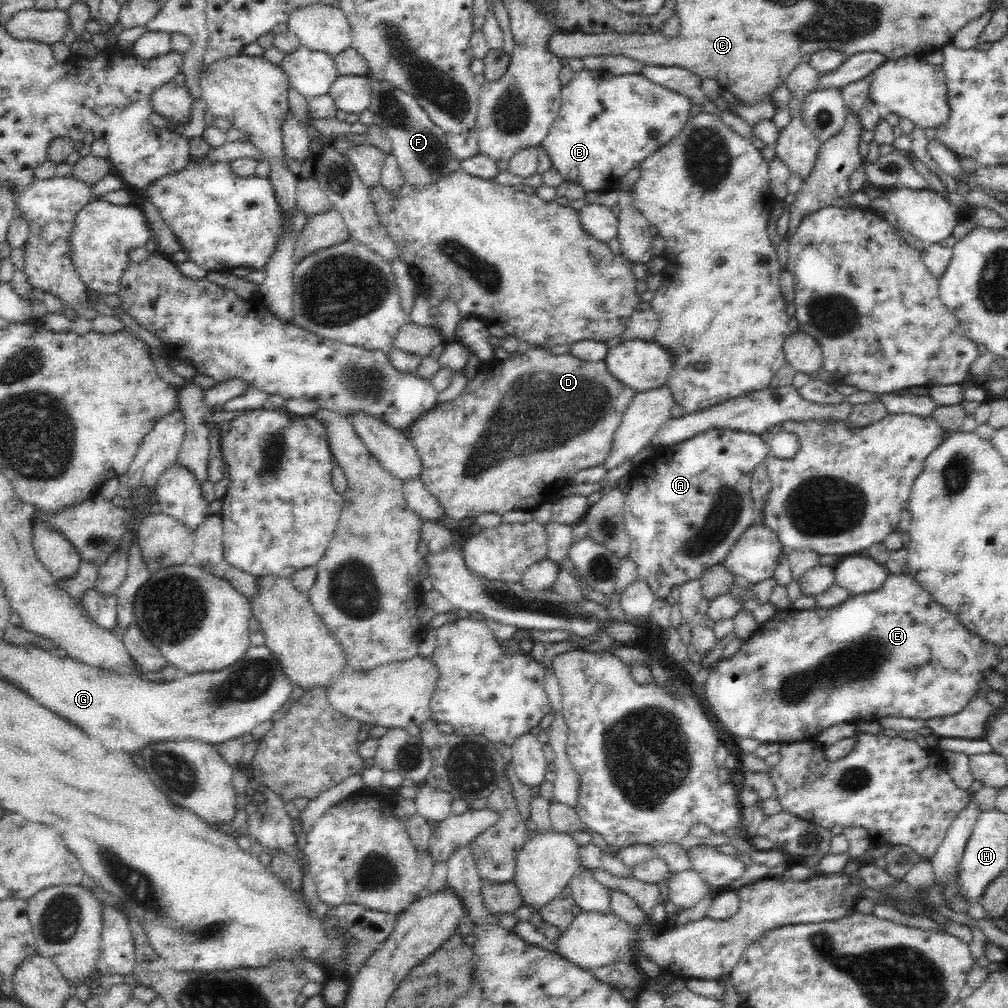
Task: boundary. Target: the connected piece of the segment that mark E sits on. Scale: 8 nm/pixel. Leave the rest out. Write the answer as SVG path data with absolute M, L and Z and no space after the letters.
M888 574L883 585L879 589L869 593L851 595L845 602L831 608L810 610L784 609L776 611L771 619L763 622L758 628L744 640L740 649L732 657L724 657L709 671L705 683L704 696L712 710L712 714L724 724L724 728L739 738L756 738L760 742L796 742L799 740L812 740L815 736L829 726L841 722L874 722L885 716L902 716L918 720L945 717L959 713L971 701L978 697L977 692L987 683L984 676L986 670L995 670L1000 662L997 658L1000 646L994 646L986 642L978 634L964 628L964 625L944 607L934 601L932 595L920 586L910 574Z

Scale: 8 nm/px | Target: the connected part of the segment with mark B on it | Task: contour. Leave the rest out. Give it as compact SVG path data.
M606 68L601 70L587 70L582 69L576 71L573 77L562 87L562 100L559 113L551 125L551 130L548 136L540 141L539 144L546 150L546 154L550 157L551 167L561 174L565 181L571 181L572 183L580 184L587 191L607 190L614 188L616 183L619 182L621 176L624 176L628 170L642 164L647 156L655 153L661 146L664 146L667 142L670 142L678 133L682 132L688 122L690 122L690 107L692 101L688 97L682 94L678 94L676 91L664 88L655 82L650 81L641 72L634 74L622 74L613 75Z

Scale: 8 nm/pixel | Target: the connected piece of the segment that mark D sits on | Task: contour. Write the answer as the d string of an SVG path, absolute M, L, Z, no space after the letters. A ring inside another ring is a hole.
M532 346L524 354L510 353L504 360L492 359L491 361L478 363L477 367L471 369L466 388L452 402L437 404L432 410L421 414L408 428L407 436L412 439L412 444L416 447L416 453L422 462L420 480L423 485L432 493L440 505L444 507L444 513L449 518L461 521L464 518L476 517L486 512L494 514L507 513L509 510L532 510L542 505L548 492L557 487L564 487L576 472L588 469L592 466L604 465L608 460L608 453L612 446L612 439L620 424L624 411L632 403L636 392L625 386L618 379L609 374L604 361L588 362L575 358L574 356L562 354L554 356L547 348Z

